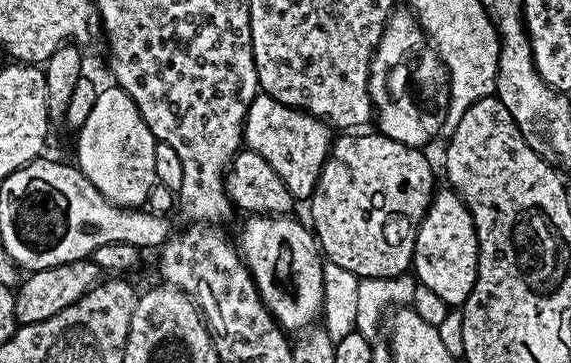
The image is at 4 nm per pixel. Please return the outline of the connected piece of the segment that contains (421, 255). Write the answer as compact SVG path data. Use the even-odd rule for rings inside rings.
M449 187L439 188L418 225L412 272L417 284L429 287L451 307L461 307L468 299L478 274L478 236L472 215L460 194Z

